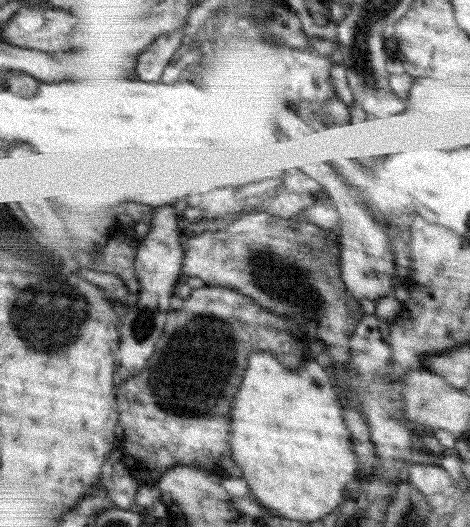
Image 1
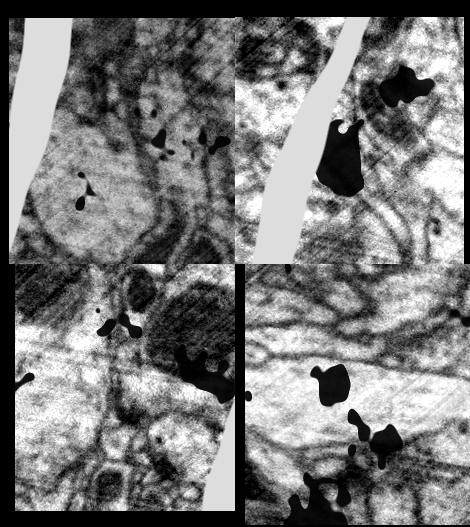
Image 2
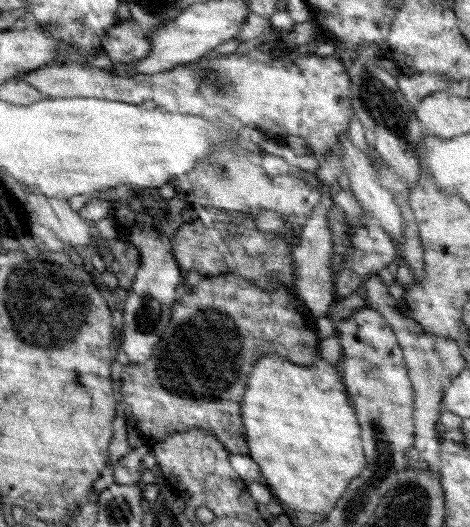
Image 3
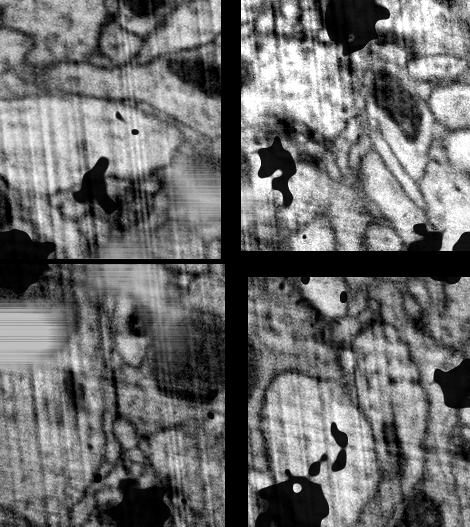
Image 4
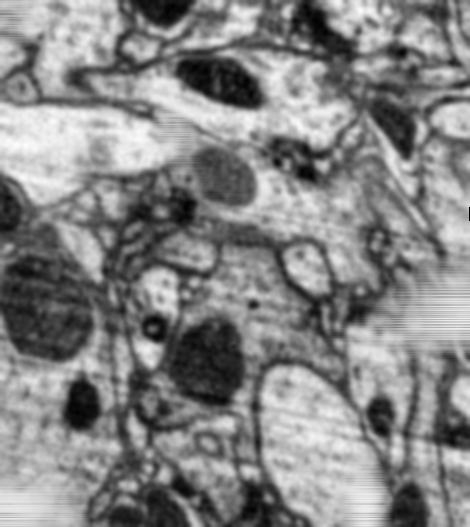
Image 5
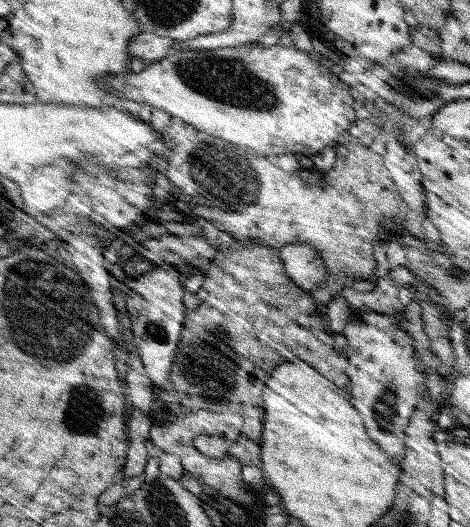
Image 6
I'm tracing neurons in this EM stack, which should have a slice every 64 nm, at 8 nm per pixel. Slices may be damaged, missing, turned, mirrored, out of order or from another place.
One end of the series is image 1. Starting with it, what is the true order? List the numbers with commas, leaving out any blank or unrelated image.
1, 2, 3, 4, 5, 6

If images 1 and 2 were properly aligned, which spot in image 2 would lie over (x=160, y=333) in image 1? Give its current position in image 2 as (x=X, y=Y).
(x=154, y=299)

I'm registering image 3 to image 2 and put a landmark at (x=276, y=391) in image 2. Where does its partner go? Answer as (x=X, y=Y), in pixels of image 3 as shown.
(x=48, y=135)

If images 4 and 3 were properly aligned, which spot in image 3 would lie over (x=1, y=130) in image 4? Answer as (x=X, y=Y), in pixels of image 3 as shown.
(x=15, y=135)

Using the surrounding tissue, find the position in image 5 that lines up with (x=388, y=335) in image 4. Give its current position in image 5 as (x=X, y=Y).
(x=375, y=322)

